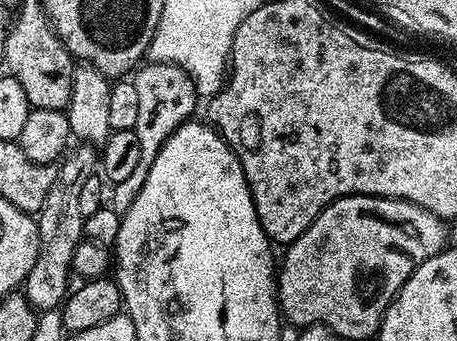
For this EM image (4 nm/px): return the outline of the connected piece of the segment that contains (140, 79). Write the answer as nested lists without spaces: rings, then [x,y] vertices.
[[[146,63],[136,69],[132,82],[138,94],[138,120],[135,122],[133,132],[138,135],[140,154],[134,173],[126,181],[114,185],[111,190],[113,194],[109,200],[110,207],[121,215],[125,215],[127,210],[131,208],[132,202],[135,202],[163,142],[170,137],[175,129],[196,113],[194,112],[195,106],[199,103],[199,97],[190,76],[185,70],[174,64]]]

